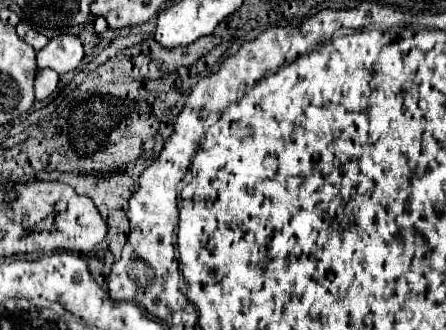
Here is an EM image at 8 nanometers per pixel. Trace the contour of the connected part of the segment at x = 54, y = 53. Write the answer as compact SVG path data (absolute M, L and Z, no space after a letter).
M62 34L58 38L52 38L46 48L42 48L36 54L38 68L52 68L58 74L68 74L76 70L76 66L84 58L82 42L72 34Z

